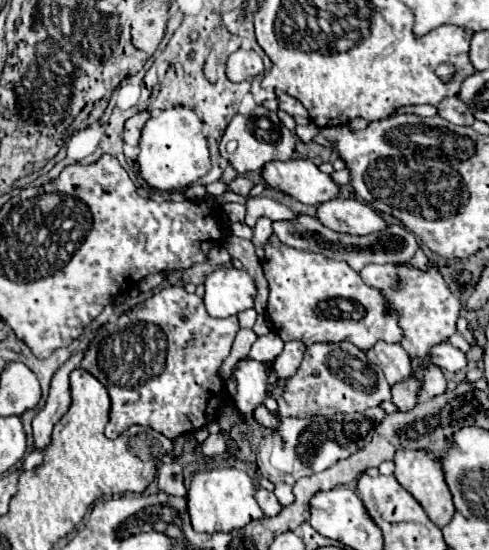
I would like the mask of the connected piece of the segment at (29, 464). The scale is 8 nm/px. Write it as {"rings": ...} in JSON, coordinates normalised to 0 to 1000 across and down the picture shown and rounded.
{"rings":[[[70,818],[61,825],[53,827],[47,836],[41,856],[70,853],[86,844],[90,831],[88,818]]]}

